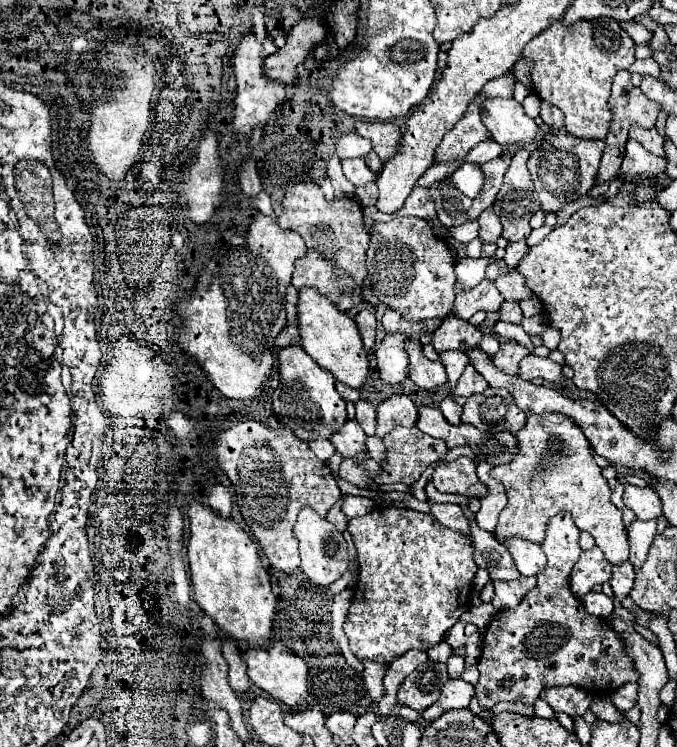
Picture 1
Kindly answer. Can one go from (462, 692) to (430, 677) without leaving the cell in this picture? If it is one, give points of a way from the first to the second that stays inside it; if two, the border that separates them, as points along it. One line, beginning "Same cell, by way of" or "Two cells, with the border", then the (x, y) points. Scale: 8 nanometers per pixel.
Two cells, with the border (420, 714), (427, 707), (435, 704), (435, 701), (440, 697), (443, 685), (449, 679)

